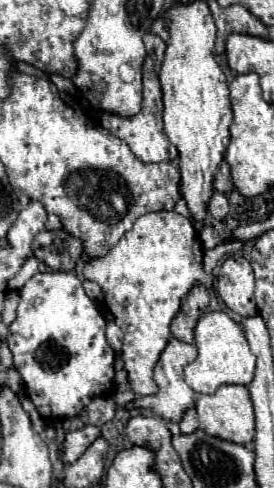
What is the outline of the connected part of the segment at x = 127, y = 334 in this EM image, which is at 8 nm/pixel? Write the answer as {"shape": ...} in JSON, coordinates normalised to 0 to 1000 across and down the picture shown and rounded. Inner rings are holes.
{"shape":[[[577,432],[504,445],[431,502],[380,527],[328,531],[307,547],[307,568],[365,584],[380,617],[423,650],[423,666],[453,678],[445,732],[474,793],[504,814],[562,809],[577,801],[555,760],[628,691],[620,658],[657,637],[664,609],[715,580],[774,588],[774,564],[737,551],[737,523],[737,498],[715,486],[693,449],[642,432]]]}

